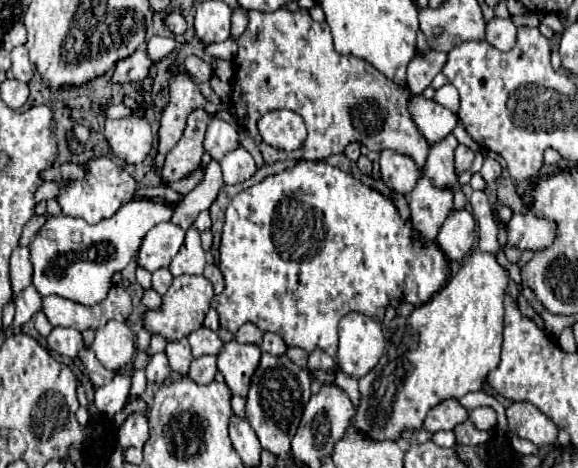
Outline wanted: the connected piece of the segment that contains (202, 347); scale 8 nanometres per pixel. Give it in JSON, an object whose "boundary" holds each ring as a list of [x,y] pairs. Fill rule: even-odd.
{"boundary":[[[200,327],[198,331],[190,333],[188,335],[188,343],[192,347],[192,355],[194,357],[202,357],[202,355],[210,355],[210,353],[218,355],[220,349],[222,349],[222,341],[208,327]]]}

